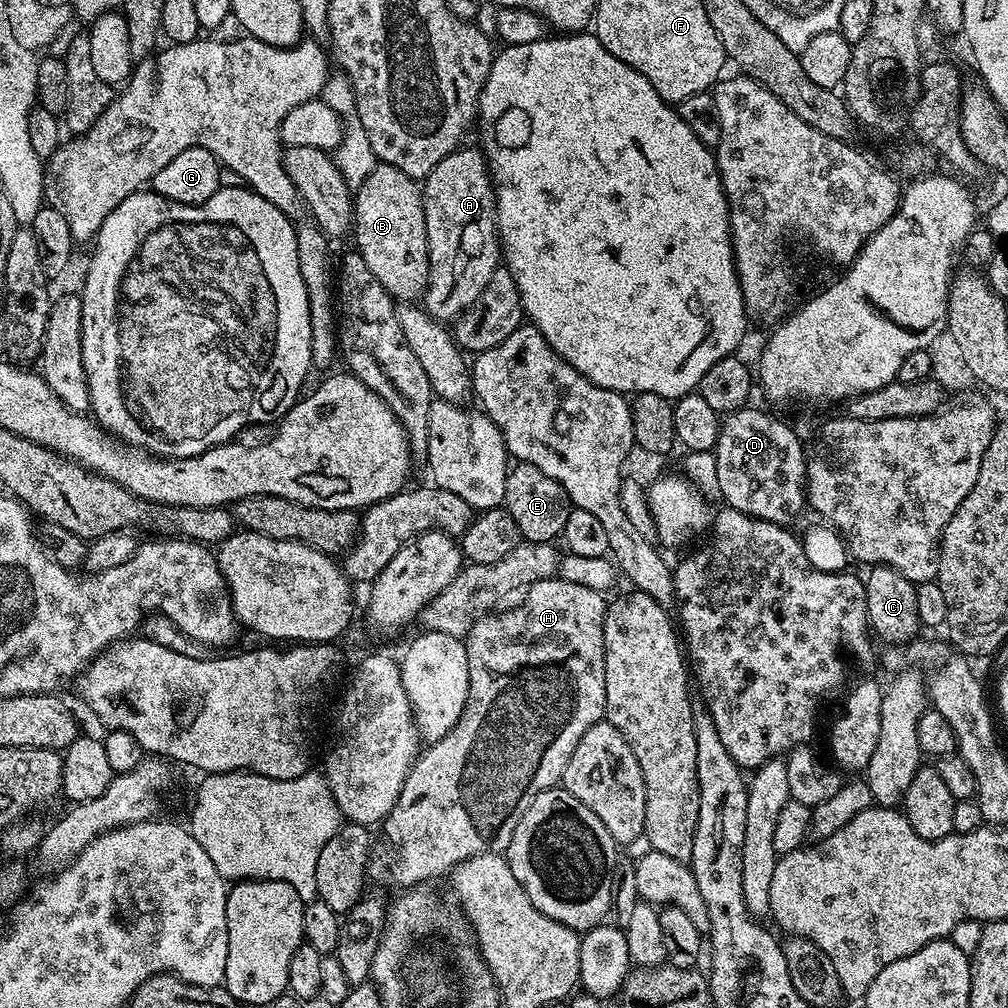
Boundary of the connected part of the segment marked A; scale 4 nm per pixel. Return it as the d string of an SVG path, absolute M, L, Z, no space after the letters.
M472 148L451 152L425 177L423 213L430 254L428 289L422 307L441 322L455 321L486 290L490 274L501 267L500 234L496 230L496 196L483 153Z

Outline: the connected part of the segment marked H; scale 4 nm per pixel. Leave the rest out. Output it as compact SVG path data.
M553 578L534 582L523 593L521 602L517 608L513 606L505 607L495 614L485 614L479 617L472 628L468 631L464 640L464 649L468 659L468 673L470 683L468 683L468 697L466 706L458 718L458 722L440 740L431 741L424 753L417 755L412 762L412 769L406 774L402 790L396 799L396 805L390 809L387 816L382 821L384 836L388 839L388 845L384 852L380 852L371 857L368 861L367 879L381 880L384 884L404 884L400 886L416 886L421 882L432 882L435 876L451 873L456 865L464 860L474 858L483 852L507 853L508 843L514 834L514 826L526 814L530 802L540 792L547 788L555 788L564 779L566 762L570 762L570 754L574 754L574 746L586 734L590 726L597 724L599 720L605 719L604 707L606 706L606 666L604 665L604 610L606 600L603 600L601 593L595 588L578 586L569 580Z

